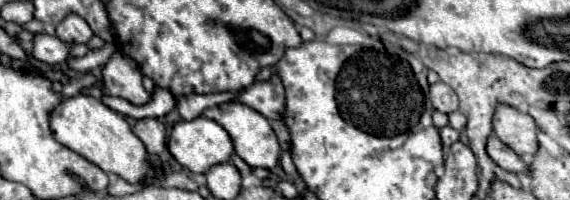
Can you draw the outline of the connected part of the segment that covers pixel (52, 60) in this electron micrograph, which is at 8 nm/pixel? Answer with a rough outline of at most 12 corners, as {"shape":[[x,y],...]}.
{"shape":[[35,36],[33,56],[49,66],[69,58],[57,36]]}

